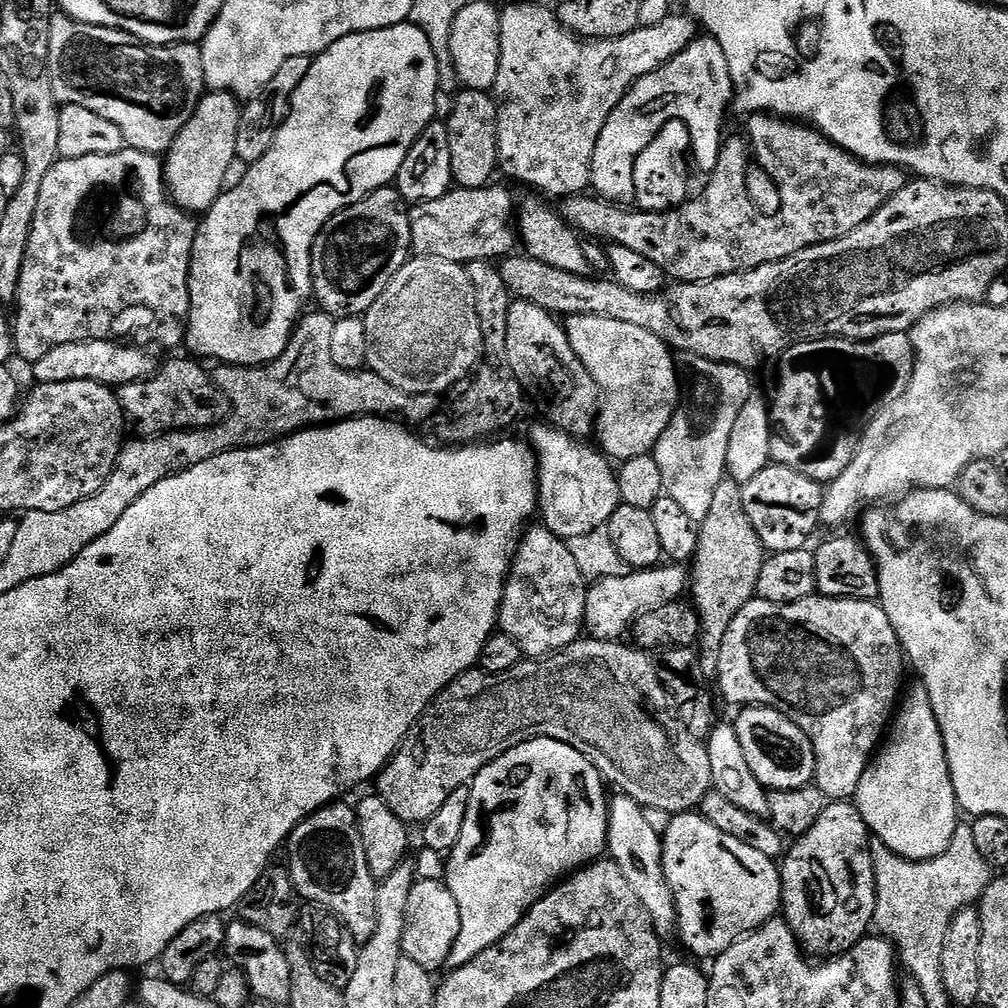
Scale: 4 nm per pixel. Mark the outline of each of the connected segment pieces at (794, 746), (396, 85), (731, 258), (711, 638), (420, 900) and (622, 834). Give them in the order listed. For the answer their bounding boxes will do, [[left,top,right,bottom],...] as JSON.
[[734,704,816,790],[186,22,438,369],[562,114,906,284],[690,479,766,677],[402,879,460,973],[607,794,677,941]]

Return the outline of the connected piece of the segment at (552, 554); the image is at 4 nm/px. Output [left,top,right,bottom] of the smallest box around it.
[498,527,590,658]

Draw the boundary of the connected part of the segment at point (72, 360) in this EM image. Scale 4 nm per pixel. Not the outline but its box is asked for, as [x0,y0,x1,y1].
[30,340,158,386]

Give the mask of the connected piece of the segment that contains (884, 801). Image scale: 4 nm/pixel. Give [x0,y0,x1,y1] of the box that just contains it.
[854,684,958,860]

